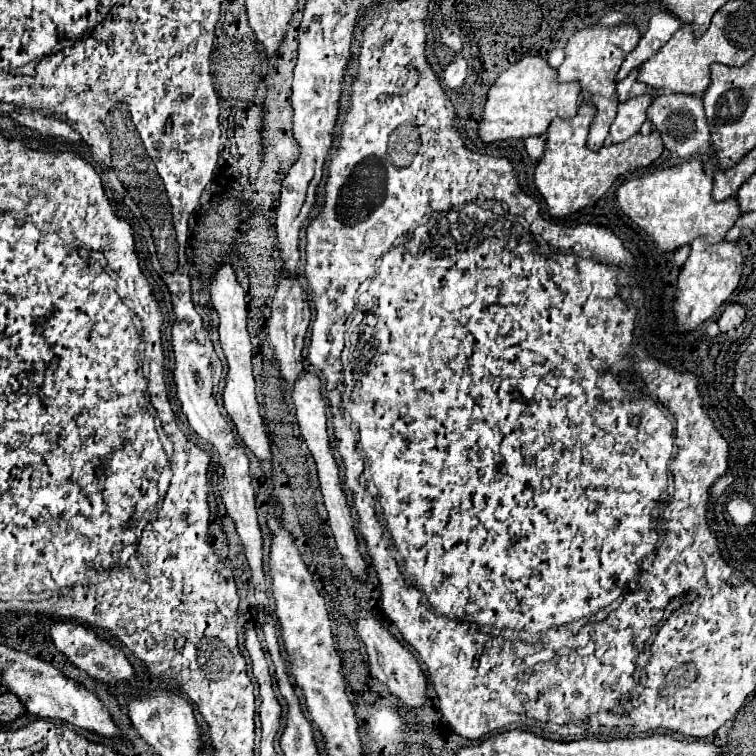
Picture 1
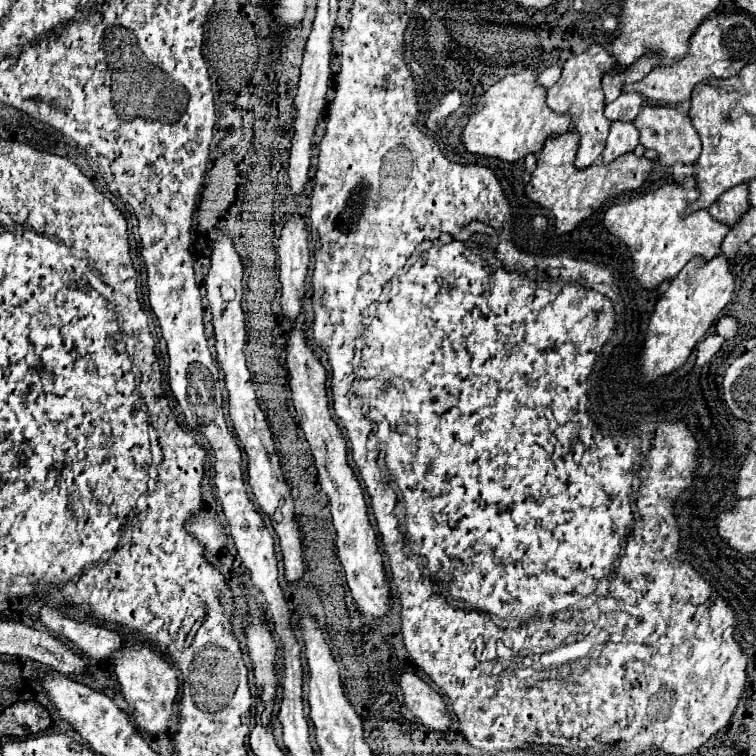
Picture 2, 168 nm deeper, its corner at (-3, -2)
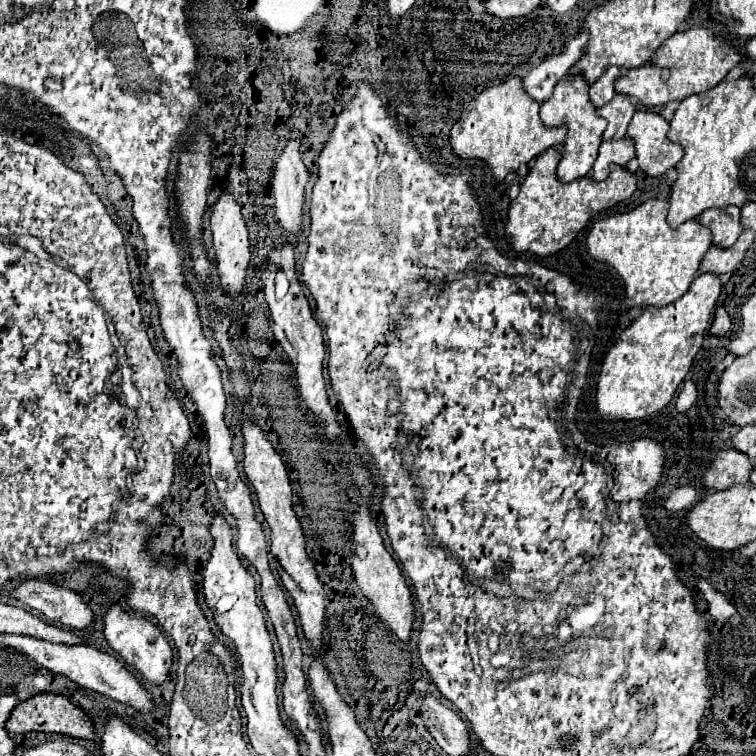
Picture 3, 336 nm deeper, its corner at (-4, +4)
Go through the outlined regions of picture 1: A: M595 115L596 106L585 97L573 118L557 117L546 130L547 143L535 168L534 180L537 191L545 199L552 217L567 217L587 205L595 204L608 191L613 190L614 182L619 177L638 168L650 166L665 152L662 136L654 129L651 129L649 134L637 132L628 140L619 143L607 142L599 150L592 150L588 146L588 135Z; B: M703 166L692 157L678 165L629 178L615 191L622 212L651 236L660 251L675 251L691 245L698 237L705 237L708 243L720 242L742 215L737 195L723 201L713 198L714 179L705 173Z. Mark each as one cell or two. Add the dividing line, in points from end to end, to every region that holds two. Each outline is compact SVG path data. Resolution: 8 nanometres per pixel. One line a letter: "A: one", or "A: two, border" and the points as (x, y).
A: one
B: one

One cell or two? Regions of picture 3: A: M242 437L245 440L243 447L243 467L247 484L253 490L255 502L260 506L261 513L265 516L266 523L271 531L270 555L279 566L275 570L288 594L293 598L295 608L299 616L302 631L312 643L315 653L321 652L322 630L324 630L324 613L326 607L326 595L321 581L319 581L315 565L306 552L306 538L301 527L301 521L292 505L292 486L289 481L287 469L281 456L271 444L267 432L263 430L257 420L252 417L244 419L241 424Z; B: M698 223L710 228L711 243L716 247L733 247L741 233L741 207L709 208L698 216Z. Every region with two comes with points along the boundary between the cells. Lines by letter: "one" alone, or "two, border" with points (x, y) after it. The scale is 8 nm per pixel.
A: one
B: one

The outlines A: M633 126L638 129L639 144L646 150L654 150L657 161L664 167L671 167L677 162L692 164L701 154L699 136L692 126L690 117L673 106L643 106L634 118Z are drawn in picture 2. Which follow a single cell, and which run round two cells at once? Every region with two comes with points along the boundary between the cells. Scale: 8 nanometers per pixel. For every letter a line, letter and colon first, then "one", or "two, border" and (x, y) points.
A: one

